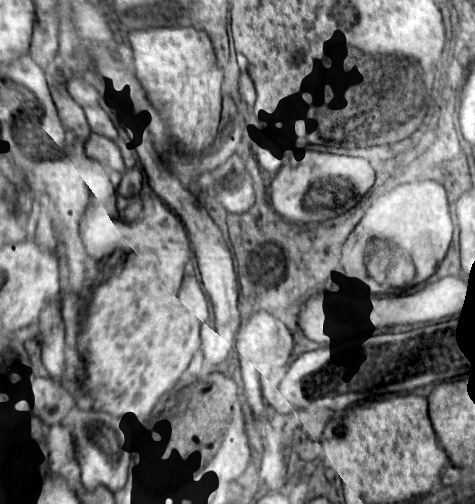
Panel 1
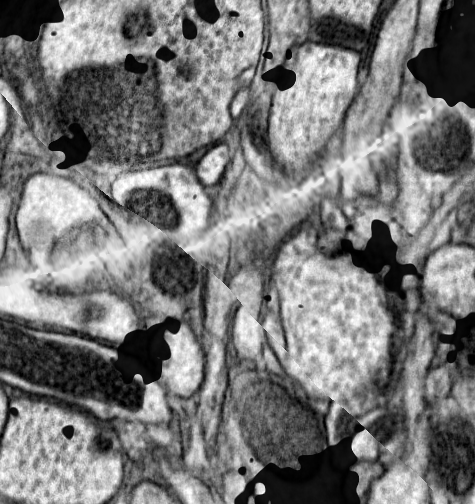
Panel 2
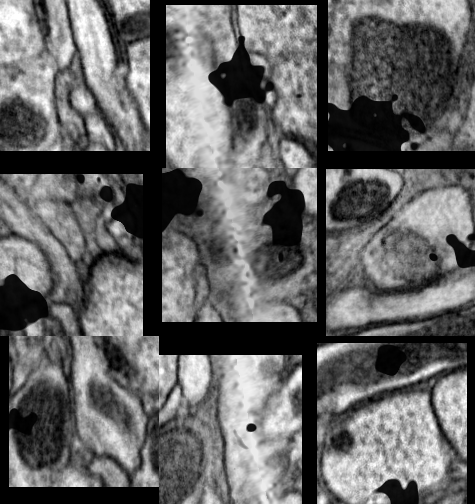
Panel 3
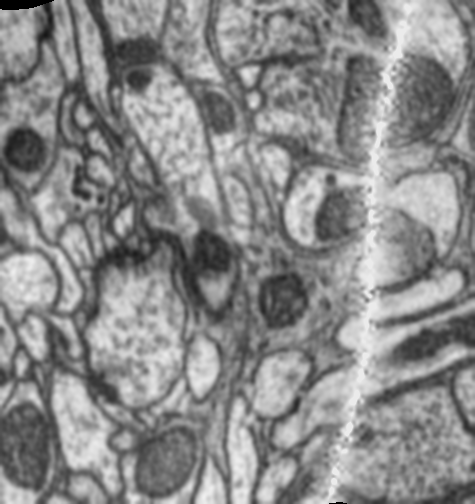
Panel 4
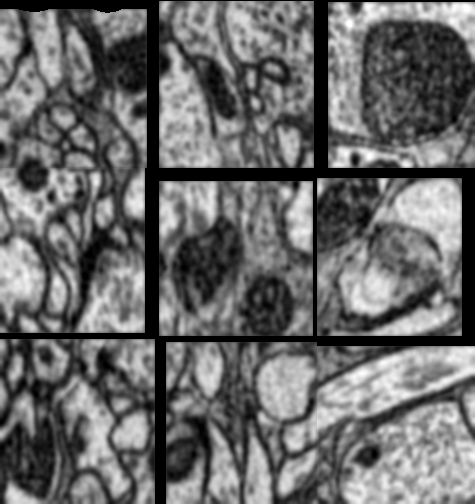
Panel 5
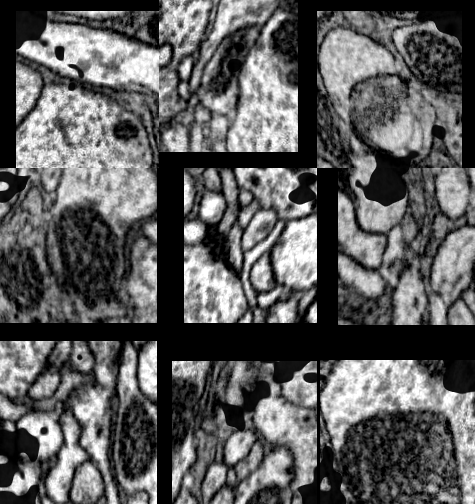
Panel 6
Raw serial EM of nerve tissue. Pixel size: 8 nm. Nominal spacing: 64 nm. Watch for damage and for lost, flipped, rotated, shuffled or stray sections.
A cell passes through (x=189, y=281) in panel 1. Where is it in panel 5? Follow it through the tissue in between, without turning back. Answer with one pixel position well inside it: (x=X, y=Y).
(x=209, y=359)

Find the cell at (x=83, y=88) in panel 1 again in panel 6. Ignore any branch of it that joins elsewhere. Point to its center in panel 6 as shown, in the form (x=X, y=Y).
(x=237, y=446)

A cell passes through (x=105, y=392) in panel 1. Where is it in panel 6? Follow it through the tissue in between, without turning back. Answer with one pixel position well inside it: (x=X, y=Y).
(x=202, y=302)

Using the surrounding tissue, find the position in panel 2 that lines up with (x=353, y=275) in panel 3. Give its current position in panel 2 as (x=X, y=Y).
(x=107, y=278)

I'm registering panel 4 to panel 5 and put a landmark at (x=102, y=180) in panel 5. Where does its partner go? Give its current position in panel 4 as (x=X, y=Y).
(x=120, y=195)

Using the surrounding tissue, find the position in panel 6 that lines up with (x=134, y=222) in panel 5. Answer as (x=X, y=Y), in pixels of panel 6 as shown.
(x=142, y=213)

